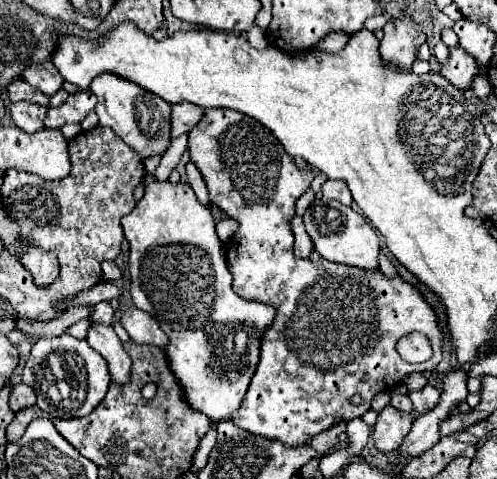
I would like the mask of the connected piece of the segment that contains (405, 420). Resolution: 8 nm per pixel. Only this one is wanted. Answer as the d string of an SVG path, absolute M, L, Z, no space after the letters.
M391 404L387 408L383 408L383 412L379 412L377 424L373 428L373 440L375 446L381 452L395 452L401 444L401 440L405 438L405 434L411 430L413 424L413 414L401 412L397 408L393 408Z

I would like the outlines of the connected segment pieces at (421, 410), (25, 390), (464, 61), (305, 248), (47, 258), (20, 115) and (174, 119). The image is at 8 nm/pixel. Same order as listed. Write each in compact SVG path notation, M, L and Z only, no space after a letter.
M427 384L423 390L419 390L419 392L411 392L409 398L411 398L411 402L413 402L413 410L415 410L415 414L425 414L425 412L433 410L433 408L439 404L441 394L439 394L439 390L437 390L435 386Z
M17 384L13 390L11 390L11 398L9 398L9 406L13 412L17 410L23 410L23 408L29 408L35 404L35 392L31 390L31 386L27 384Z
M451 48L449 60L439 70L439 74L447 78L461 92L471 88L471 82L477 72L479 72L479 64L475 62L475 58L469 58L469 54L463 48Z
M295 216L295 220L291 222L291 228L293 228L293 234L295 234L295 256L299 256L299 258L309 258L309 254L311 254L315 248L313 248L313 244L311 244L311 238L307 236L303 218L301 218L301 216Z
M27 250L23 256L23 264L27 266L27 270L31 270L35 284L39 286L51 284L59 275L59 260L53 252Z
M15 102L15 104L11 104L9 110L11 110L13 124L19 126L21 130L33 134L33 132L43 128L47 108L43 108L39 104L33 104L33 102Z
M181 102L171 106L171 138L177 138L181 134L187 134L203 116L203 108Z

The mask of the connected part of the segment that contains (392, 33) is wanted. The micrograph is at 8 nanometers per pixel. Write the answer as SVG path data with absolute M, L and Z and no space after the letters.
M389 20L383 28L385 36L381 40L381 60L389 68L411 72L417 60L417 50L425 42L425 34L411 20Z

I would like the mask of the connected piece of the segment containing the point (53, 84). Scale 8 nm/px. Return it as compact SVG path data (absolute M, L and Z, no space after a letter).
M53 62L29 66L27 70L23 70L23 80L29 82L31 86L35 86L37 90L41 90L47 96L53 96L57 90L61 90L61 86L65 82Z

